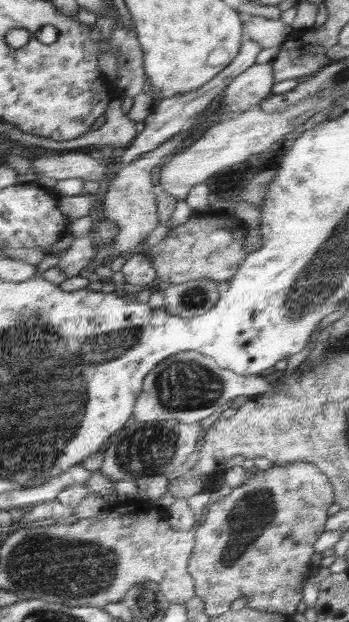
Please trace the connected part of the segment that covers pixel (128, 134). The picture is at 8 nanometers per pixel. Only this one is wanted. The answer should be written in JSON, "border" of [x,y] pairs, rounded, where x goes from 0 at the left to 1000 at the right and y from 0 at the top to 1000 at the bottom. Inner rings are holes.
{"border":[[[330,154],[307,170],[301,198],[278,206],[258,207],[226,222],[209,225],[152,227],[149,235],[123,235],[126,240],[146,238],[163,241],[218,241],[246,235],[284,235],[309,246],[335,248],[378,228],[393,219],[387,198],[370,193],[361,175],[352,172],[352,159]]]}

